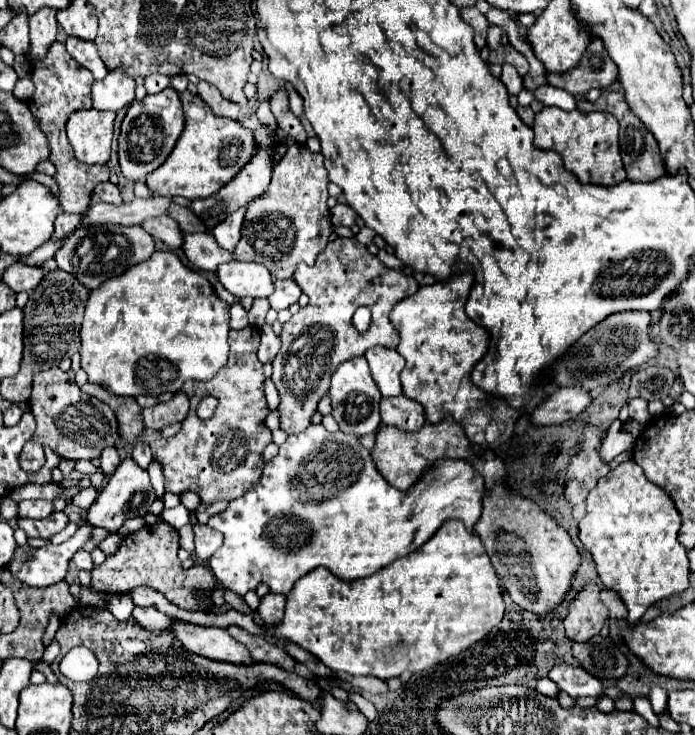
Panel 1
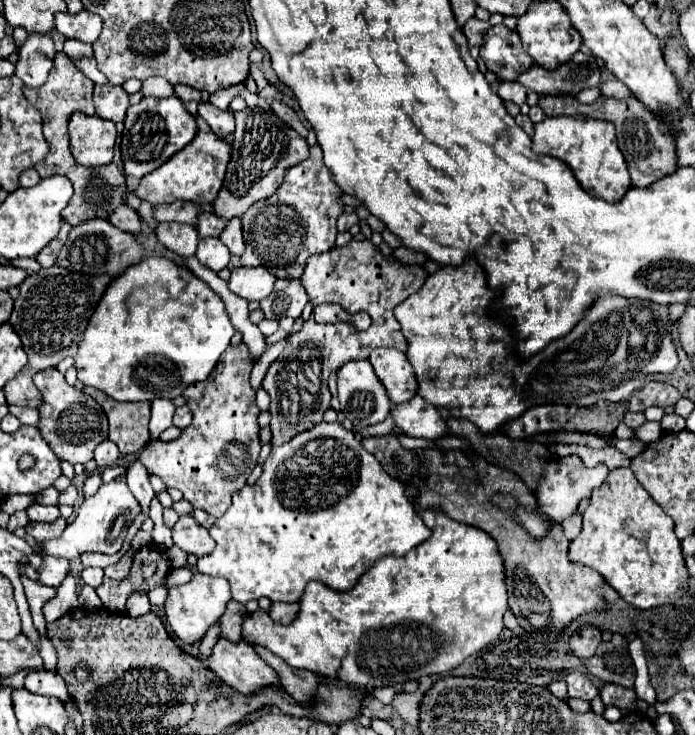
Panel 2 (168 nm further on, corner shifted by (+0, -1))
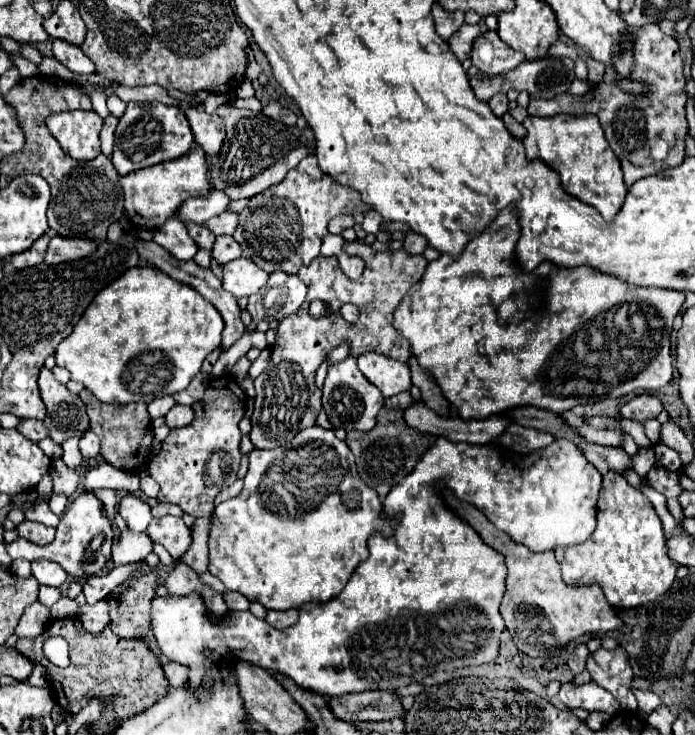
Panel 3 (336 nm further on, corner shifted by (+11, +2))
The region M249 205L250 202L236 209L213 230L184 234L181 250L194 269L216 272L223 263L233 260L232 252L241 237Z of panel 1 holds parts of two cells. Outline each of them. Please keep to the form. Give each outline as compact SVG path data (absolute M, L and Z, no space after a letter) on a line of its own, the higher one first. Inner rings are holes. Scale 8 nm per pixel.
M250 202L239 207L233 214L227 216L227 219L224 219L223 222L209 231L215 237L216 243L223 247L223 249L226 249L226 251L233 252L237 242L239 242L245 212L247 212L249 205Z
M209 231L184 234L181 250L193 268L200 272L216 272L223 263L233 260L232 252L219 246Z

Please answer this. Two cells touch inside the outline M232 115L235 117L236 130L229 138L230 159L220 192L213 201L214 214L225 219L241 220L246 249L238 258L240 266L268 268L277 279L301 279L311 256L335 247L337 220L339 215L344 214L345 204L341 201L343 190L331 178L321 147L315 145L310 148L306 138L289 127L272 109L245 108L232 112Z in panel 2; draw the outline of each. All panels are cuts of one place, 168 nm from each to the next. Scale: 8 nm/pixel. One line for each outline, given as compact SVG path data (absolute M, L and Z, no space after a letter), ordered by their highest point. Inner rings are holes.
M259 107L245 108L240 112L232 112L232 115L235 117L236 130L229 138L229 164L212 208L214 214L222 218L241 219L254 202L274 196L281 187L287 169L309 158L310 146L306 138L289 127L272 109L263 111Z
M320 146L310 148L307 160L287 169L281 187L274 196L254 202L241 217L245 252L238 264L265 267L278 278L301 279L306 263L313 255L335 247L337 220L344 214L343 190L331 178Z

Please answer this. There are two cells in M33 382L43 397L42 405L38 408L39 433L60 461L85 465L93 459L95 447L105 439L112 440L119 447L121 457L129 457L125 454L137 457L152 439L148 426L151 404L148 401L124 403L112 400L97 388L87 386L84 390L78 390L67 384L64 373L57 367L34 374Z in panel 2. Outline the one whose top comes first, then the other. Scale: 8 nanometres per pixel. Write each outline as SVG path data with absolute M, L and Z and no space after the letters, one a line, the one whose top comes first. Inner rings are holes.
M57 367L46 368L34 374L33 382L43 397L40 405L38 430L60 461L83 464L93 459L95 447L108 439L108 421L105 411L84 390L67 384L64 373Z
M89 386L84 391L105 411L108 421L108 439L119 447L121 457L129 457L125 454L133 454L131 457L137 457L152 439L148 426L150 402L118 402L107 397L107 394L97 388Z

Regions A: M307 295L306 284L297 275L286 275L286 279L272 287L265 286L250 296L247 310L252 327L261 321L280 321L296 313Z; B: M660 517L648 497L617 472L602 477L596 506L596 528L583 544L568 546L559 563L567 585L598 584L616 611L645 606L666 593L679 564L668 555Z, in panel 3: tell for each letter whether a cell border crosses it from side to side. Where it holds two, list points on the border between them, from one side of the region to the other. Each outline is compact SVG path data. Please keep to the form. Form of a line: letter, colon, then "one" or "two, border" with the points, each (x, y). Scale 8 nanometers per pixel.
A: one
B: one

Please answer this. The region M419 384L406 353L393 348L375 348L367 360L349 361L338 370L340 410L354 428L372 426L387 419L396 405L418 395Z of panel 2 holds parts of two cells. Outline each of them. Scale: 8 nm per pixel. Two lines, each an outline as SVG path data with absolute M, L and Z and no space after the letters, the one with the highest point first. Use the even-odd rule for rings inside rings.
M375 348L368 360L393 405L410 402L418 395L419 384L406 353L393 348Z
M368 359L349 361L341 366L338 370L338 399L341 412L351 421L355 429L383 422L395 407Z

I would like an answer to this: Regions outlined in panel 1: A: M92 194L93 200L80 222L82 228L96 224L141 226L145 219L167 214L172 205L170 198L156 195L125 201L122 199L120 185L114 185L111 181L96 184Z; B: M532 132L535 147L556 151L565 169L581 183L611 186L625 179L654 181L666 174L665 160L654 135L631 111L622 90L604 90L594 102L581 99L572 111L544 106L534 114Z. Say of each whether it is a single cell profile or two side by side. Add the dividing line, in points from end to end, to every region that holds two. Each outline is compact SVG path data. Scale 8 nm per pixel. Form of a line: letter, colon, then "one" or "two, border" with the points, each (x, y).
A: two, border (93, 198), (96, 197), (100, 200), (114, 203), (119, 203), (122, 199)
B: two, border (577, 108), (585, 111), (608, 111), (617, 120), (619, 125), (617, 141), (626, 178)

